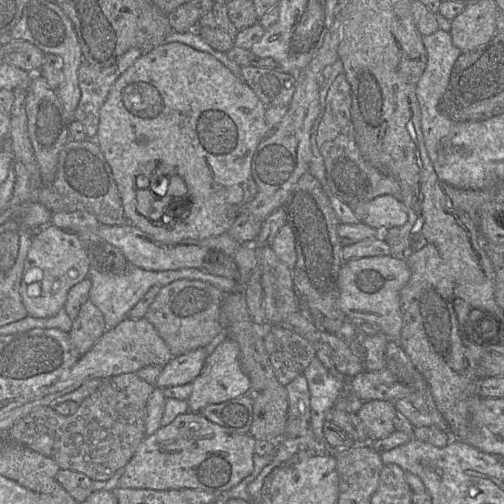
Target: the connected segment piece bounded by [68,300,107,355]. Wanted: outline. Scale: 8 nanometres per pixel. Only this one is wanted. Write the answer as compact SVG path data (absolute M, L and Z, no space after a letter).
M87 300L73 320L68 334L77 352L83 355L92 348L106 329L102 313Z

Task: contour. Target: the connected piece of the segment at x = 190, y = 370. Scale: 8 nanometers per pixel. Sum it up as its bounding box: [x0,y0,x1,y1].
[154,348,210,389]

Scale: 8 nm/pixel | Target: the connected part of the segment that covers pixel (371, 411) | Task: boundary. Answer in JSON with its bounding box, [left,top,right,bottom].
[357,401,398,441]

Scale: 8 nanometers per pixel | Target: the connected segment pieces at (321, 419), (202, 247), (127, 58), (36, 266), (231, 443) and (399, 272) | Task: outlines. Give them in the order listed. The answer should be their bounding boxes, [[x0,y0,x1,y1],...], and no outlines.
[[303,358,349,441],[98,223,241,272],[74,48,146,140],[20,225,90,318],[118,411,255,494],[338,255,410,341]]

